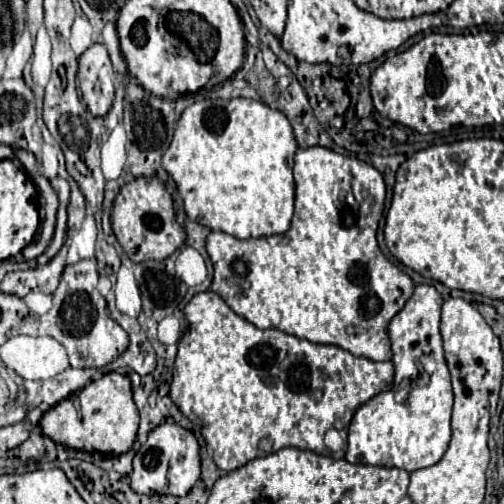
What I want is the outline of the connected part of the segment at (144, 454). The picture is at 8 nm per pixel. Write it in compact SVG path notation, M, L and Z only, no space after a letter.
M164 422L156 426L134 456L134 472L130 478L136 494L186 496L200 480L200 444L196 436L178 424Z

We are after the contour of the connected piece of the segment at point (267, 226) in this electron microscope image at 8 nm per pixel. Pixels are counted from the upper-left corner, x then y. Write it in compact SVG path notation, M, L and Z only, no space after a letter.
M250 98L200 100L188 106L176 126L174 138L162 156L162 168L172 176L178 194L184 200L186 214L192 222L210 230L226 232L234 238L260 238L286 234L294 216L294 154L298 142L288 118L280 110L272 110L264 102Z

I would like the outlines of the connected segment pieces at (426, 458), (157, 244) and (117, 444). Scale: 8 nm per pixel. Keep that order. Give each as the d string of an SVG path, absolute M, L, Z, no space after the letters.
M418 284L404 308L392 318L388 336L394 354L394 384L390 392L374 396L356 410L348 428L348 462L414 472L438 464L448 450L454 394L438 330L440 308L438 290L430 284Z
M136 178L124 184L114 200L112 230L128 258L136 264L146 260L164 260L186 242L186 228L176 222L172 196L158 178Z
M108 372L102 378L92 380L84 390L52 406L40 420L42 432L48 438L52 438L56 444L74 450L114 454L114 456L126 454L132 448L138 424L140 424L140 414L132 400L130 378L118 372Z

